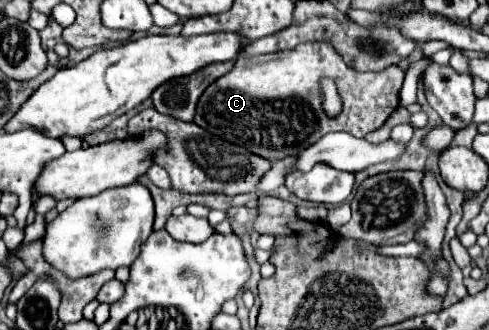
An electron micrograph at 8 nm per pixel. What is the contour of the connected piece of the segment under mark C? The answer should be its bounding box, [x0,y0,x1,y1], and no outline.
[193,42,405,162]

